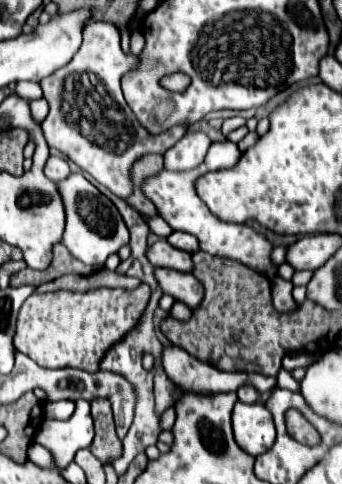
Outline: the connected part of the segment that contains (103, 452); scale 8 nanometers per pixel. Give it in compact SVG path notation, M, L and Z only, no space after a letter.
M93 399L91 401L91 417L95 421L95 439L89 445L91 453L103 461L105 465L109 461L115 461L123 453L121 439L117 437L113 429L113 413L111 413L111 401L109 399Z

